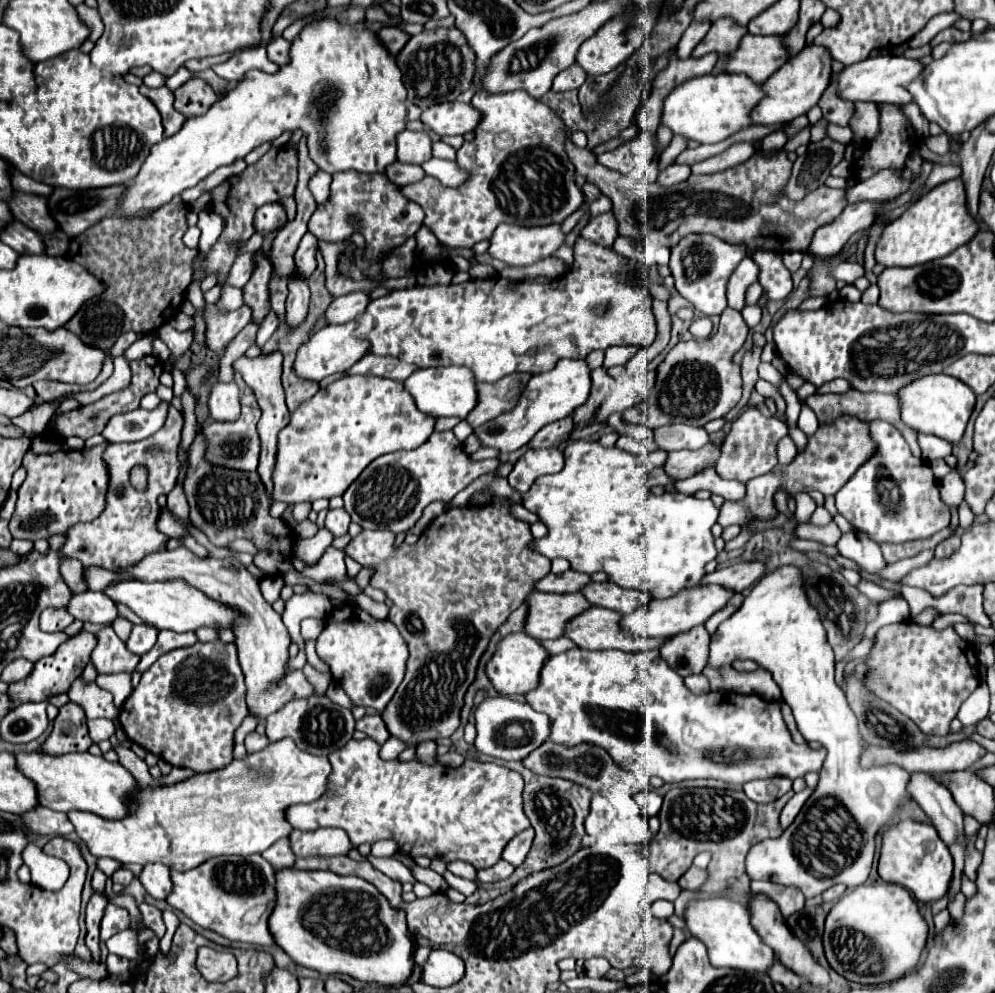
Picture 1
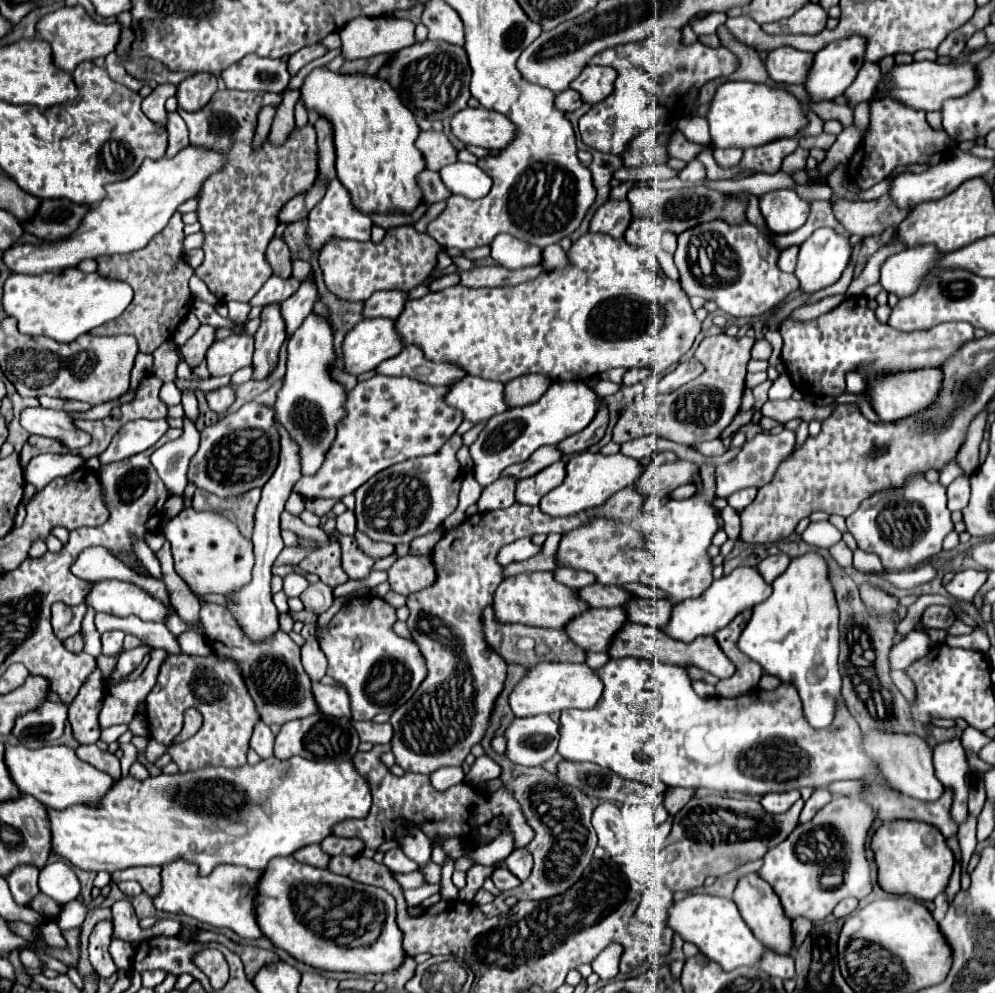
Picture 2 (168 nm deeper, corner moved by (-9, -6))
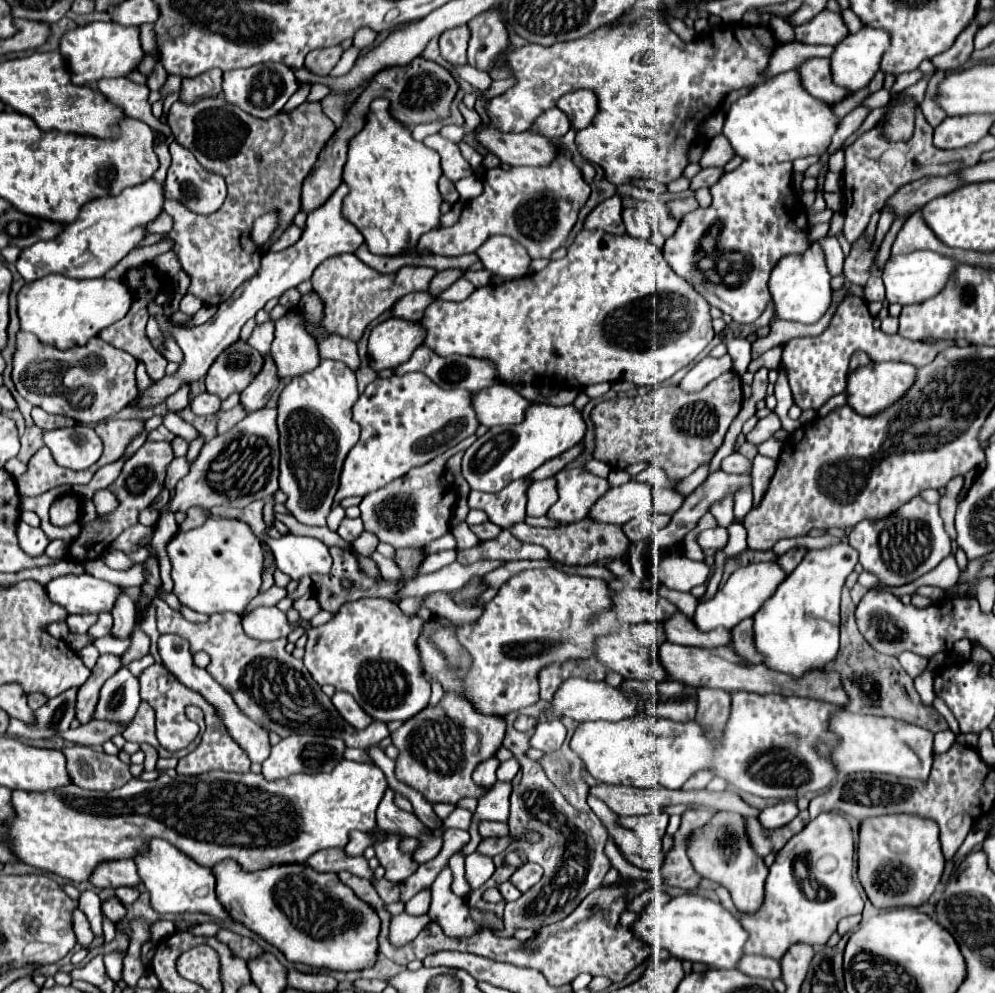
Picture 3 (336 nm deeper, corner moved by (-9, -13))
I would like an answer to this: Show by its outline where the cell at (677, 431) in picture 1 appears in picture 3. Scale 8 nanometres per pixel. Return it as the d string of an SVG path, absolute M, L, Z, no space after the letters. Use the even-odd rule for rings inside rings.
M734 452L722 460L722 470L728 474L750 474L752 462L746 456L742 456L740 452Z

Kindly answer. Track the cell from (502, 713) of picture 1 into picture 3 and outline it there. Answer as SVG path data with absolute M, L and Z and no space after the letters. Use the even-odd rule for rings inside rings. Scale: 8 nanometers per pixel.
M552 720L536 726L536 734L532 736L530 744L532 748L540 748L546 754L550 754L562 746L564 738L566 738L566 726L560 720Z

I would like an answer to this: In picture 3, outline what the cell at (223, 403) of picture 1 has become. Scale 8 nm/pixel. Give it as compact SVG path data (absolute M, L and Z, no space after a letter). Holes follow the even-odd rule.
M202 392L190 402L190 408L192 408L192 412L196 416L212 416L212 414L216 414L220 410L220 398L214 396L214 394Z

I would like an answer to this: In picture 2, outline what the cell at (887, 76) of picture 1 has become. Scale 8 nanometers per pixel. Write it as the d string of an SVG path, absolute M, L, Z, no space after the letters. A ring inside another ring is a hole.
M920 61L920 63L910 63L910 65L894 65L888 75L882 75L876 93L888 97L888 99L898 99L898 103L906 103L906 107L922 109L922 111L940 111L942 101L948 97L962 97L972 87L976 87L976 65L972 63L962 63L962 65L940 65L932 61Z

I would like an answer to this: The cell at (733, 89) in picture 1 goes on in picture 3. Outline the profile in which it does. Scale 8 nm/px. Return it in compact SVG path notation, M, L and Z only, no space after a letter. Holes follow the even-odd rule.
M790 70L766 80L746 96L738 98L726 116L724 136L730 140L738 156L760 164L776 164L826 152L838 122L840 120L832 106L806 94L802 82L798 82L798 70Z

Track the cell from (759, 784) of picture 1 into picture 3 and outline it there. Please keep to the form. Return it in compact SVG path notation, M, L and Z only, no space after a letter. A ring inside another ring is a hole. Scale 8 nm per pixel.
M780 802L776 806L768 806L760 812L758 820L762 824L762 828L766 830L776 830L776 828L782 828L786 826L788 822L792 822L798 814L798 806L796 802Z

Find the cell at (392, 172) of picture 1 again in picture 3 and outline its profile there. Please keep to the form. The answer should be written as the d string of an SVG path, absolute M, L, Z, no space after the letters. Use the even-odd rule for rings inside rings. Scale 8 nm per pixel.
M440 178L440 194L442 194L442 198L444 198L444 202L448 202L448 204L454 204L460 196L456 196L456 186L454 186L454 182L450 182L448 178Z

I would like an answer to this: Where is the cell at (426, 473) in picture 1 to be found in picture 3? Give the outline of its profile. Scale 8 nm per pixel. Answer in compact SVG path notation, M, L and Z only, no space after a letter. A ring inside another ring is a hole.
M472 435L434 458L432 462L418 466L406 476L390 482L388 486L366 494L360 504L364 528L368 532L374 532L380 542L386 542L394 548L426 548L430 542L442 538L450 530L452 508L456 504L456 490L444 480L446 460L465 451L476 439L477 436Z

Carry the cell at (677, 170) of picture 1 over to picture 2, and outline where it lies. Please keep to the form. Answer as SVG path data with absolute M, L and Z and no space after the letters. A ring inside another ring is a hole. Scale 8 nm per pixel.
M690 161L680 173L678 173L678 177L682 179L682 181L700 181L700 179L704 179L706 177L706 169L704 169L704 165L700 163L700 161Z

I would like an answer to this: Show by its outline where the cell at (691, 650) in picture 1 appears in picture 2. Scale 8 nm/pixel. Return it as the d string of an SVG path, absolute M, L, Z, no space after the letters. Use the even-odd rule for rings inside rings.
M684 667L684 669L686 669L686 673L690 675L690 679L692 679L692 681L700 679L700 681L704 681L704 683L710 683L710 685L716 685L716 683L718 683L718 679L716 679L714 675L710 675L710 673L706 673L706 671L698 669L698 667Z

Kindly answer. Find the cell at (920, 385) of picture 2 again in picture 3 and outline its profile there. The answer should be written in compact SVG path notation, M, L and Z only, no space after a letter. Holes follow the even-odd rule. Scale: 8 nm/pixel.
M870 362L866 366L860 366L858 370L848 374L848 386L846 386L846 398L848 406L854 408L862 416L874 416L880 410L894 404L898 398L904 396L904 392L914 384L916 380L916 368L902 362Z

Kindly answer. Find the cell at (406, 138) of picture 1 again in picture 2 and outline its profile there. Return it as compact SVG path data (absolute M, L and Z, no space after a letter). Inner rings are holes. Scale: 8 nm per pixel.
M420 131L416 139L418 151L422 151L422 157L426 161L426 167L432 171L440 171L444 165L450 165L456 161L456 149L448 141L444 133L438 131Z

